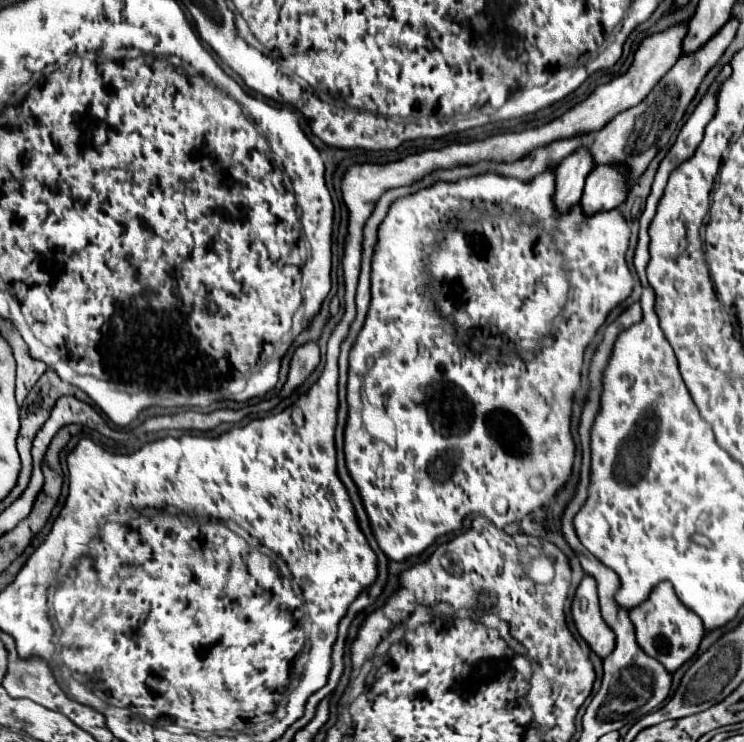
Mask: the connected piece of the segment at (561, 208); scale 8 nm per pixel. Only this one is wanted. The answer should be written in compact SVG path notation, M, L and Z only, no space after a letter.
M584 149L568 157L556 167L556 191L554 191L554 209L564 215L568 213L582 197L582 187L586 175L592 171L592 159Z

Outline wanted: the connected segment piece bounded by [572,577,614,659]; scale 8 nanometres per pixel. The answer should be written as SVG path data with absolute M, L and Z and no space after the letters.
M584 577L574 601L572 601L572 619L580 633L580 637L590 645L590 649L598 657L608 657L614 649L614 637L604 619L600 617L598 597L596 597L596 581L592 577Z

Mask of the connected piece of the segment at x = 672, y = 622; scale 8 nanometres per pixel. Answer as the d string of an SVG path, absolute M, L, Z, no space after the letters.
M668 581L660 583L642 605L630 611L630 621L634 623L636 629L638 647L648 657L660 661L668 673L674 673L678 667L682 667L698 651L698 645L704 637L700 617L696 617L696 613L680 605L680 599L676 597Z

